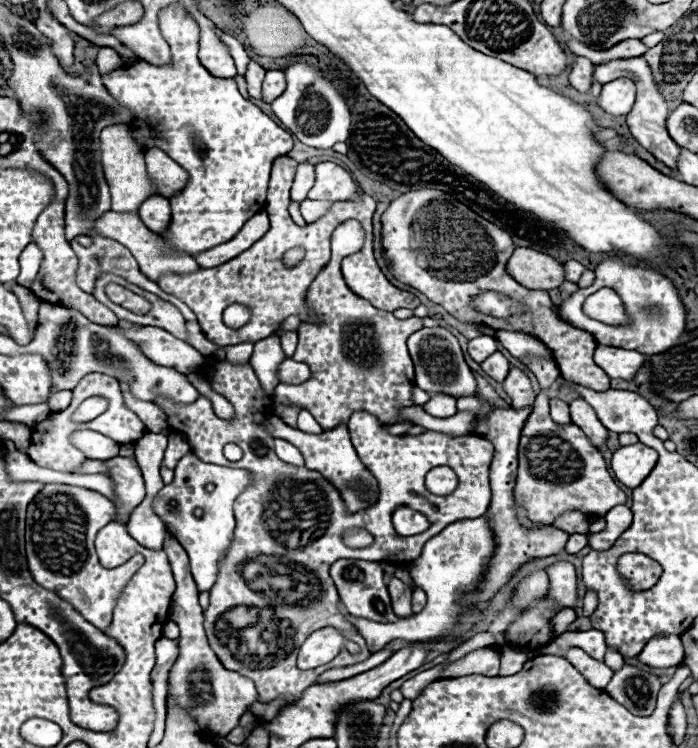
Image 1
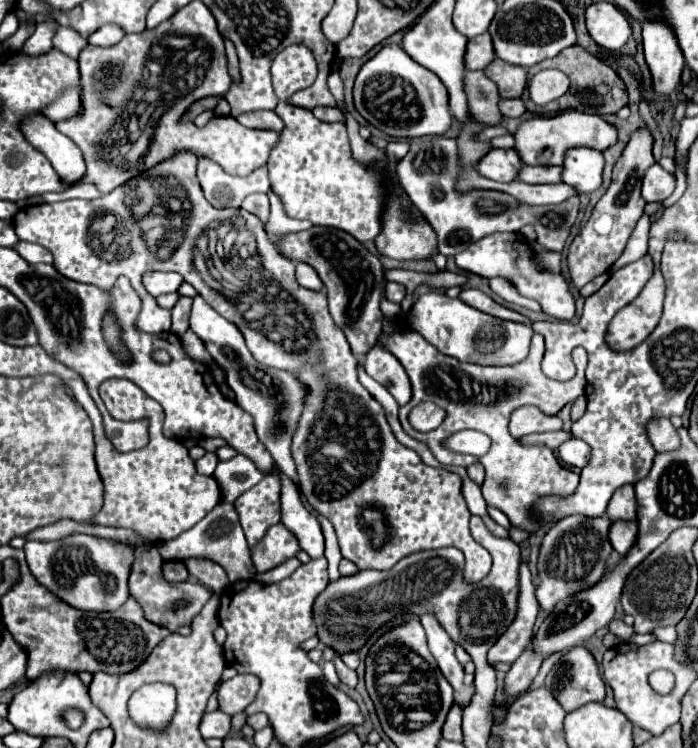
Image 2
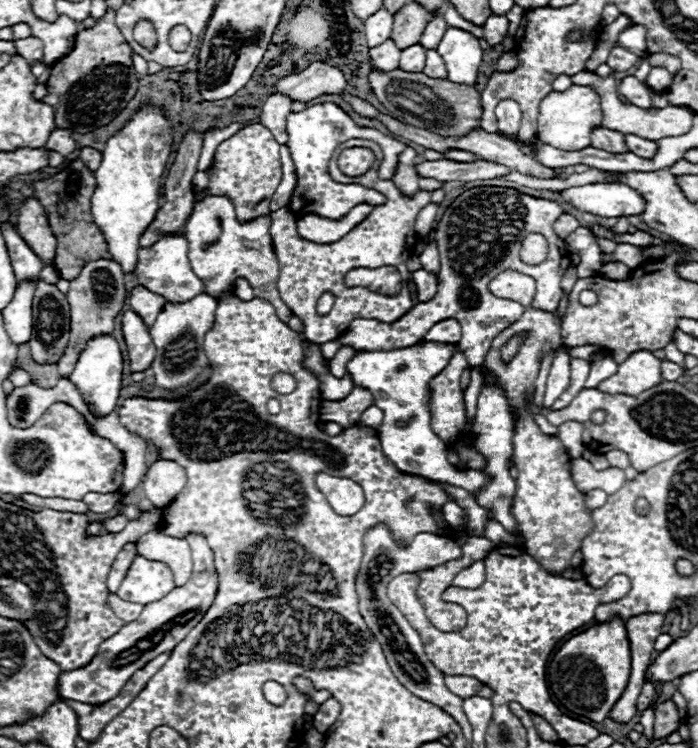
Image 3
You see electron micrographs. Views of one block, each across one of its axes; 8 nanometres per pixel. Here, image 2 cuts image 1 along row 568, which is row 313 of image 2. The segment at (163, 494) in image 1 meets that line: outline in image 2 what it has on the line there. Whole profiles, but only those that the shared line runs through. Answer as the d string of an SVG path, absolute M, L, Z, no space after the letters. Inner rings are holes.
M198 296L194 298L194 306L192 306L192 314L190 314L190 328L202 338L202 342L206 344L210 356L214 358L216 364L220 364L226 370L226 384L234 390L238 404L250 412L254 416L254 426L256 426L256 434L260 438L262 444L266 444L268 452L272 454L274 462L270 472L275 471L276 466L280 472L284 472L286 476L290 476L296 482L296 466L292 460L292 452L290 452L290 442L292 442L292 434L302 410L302 400L304 400L304 386L300 386L300 382L296 380L294 374L282 372L282 370L264 370L264 366L260 362L254 360L254 356L250 354L250 350L244 344L244 336L240 334L240 330L236 326L232 326L232 322L228 322L226 318L222 318L212 306L208 306L208 302Z

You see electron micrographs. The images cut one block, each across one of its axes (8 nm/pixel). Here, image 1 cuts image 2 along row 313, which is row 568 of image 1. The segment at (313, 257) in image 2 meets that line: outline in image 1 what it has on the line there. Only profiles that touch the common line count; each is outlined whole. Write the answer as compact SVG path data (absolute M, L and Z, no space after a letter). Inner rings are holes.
M336 560L330 566L330 576L336 582L340 600L344 602L348 614L368 618L368 620L378 620L378 622L392 622L396 620L396 614L392 612L390 606L390 596L384 580L384 570L380 568L378 562L362 562L362 560Z

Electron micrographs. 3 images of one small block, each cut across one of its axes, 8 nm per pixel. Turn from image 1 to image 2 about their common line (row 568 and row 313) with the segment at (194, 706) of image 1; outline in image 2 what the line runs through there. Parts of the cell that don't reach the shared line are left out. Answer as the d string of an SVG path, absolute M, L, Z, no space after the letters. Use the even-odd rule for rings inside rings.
M182 296L180 302L172 308L172 332L182 336L188 330L188 316L192 308L192 298Z

